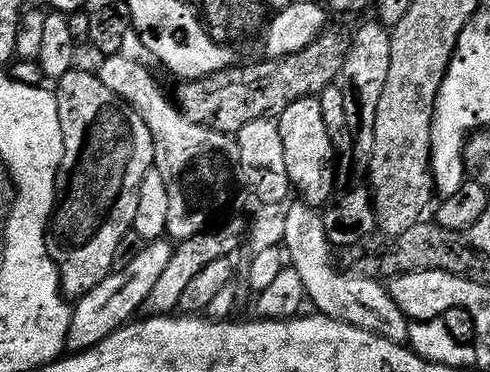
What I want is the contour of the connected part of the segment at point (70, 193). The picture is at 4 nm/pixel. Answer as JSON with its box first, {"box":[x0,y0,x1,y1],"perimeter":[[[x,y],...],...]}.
{"box":[48,68,155,296],"perimeter":[[[73,68],[70,72],[66,72],[55,83],[54,93],[56,103],[58,104],[58,116],[62,120],[62,132],[64,133],[64,155],[60,161],[60,169],[56,172],[56,188],[58,191],[58,201],[56,203],[55,214],[51,225],[48,227],[48,255],[60,267],[60,276],[62,279],[62,289],[65,295],[83,296],[89,294],[99,279],[105,277],[106,269],[112,262],[112,257],[120,250],[120,245],[124,242],[124,237],[130,234],[134,227],[134,216],[138,216],[138,196],[140,195],[140,185],[151,169],[154,167],[155,140],[153,133],[148,125],[144,123],[142,114],[125,102],[123,98],[119,98],[114,92],[110,92],[110,88],[106,88],[106,84],[102,84],[102,80],[95,73],[92,74],[88,70],[80,70],[81,68]]]}

